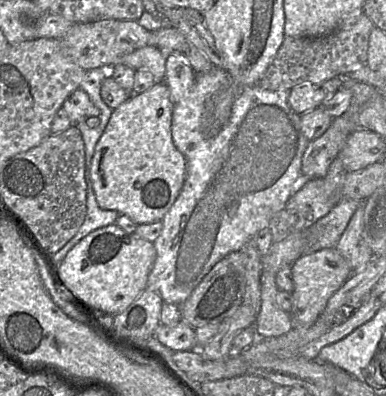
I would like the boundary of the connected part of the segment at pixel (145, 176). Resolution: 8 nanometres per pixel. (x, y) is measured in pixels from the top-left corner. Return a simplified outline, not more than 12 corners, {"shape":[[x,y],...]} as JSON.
{"shape":[[165,83],[113,109],[88,175],[100,208],[161,221],[184,183]]}

